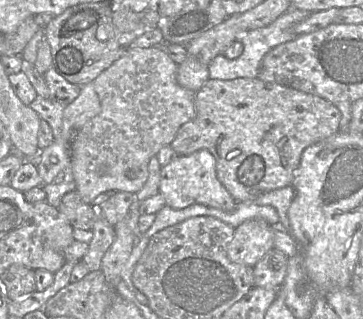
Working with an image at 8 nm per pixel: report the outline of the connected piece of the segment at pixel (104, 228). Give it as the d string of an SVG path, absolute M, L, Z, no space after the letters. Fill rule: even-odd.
M98 217L93 228L93 237L88 244L88 250L80 260L89 271L101 269L102 258L115 239L115 230L106 220Z

